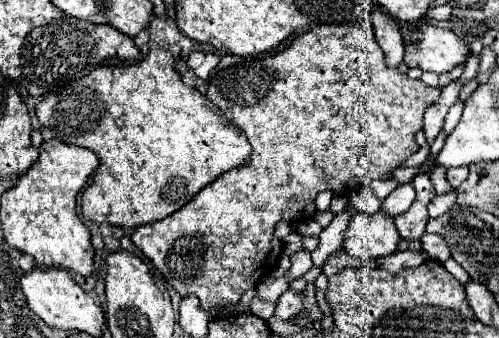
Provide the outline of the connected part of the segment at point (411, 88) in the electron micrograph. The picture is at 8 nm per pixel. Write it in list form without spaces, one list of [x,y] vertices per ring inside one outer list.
[[[366,18],[364,22],[358,24],[322,24],[316,26],[300,36],[296,36],[292,40],[292,46],[288,46],[282,52],[276,54],[266,54],[266,56],[250,56],[250,58],[240,58],[234,54],[226,54],[220,64],[214,68],[214,72],[210,74],[208,80],[208,92],[206,96],[222,110],[222,114],[236,126],[240,126],[246,136],[248,142],[252,144],[252,154],[243,165],[240,165],[222,176],[218,176],[212,184],[208,184],[206,188],[202,188],[186,206],[182,206],[178,212],[166,216],[164,220],[158,220],[154,224],[144,224],[138,230],[132,232],[132,242],[134,246],[162,272],[162,276],[168,280],[168,284],[184,298],[184,296],[198,296],[200,306],[208,312],[212,308],[218,306],[230,306],[236,304],[240,300],[240,296],[248,290],[252,290],[264,276],[268,276],[274,268],[276,262],[282,256],[282,242],[274,236],[276,224],[286,220],[286,222],[298,222],[298,220],[306,220],[312,218],[316,212],[316,204],[314,198],[318,192],[322,190],[332,190],[334,194],[343,194],[345,191],[358,191],[361,186],[366,186],[370,180],[384,180],[388,178],[390,170],[400,166],[404,160],[408,160],[412,154],[416,154],[418,144],[414,142],[414,134],[418,130],[422,130],[422,116],[424,110],[434,104],[440,96],[440,88],[432,88],[428,84],[424,84],[422,80],[410,80],[406,74],[402,74],[400,70],[392,70],[384,64],[384,54],[376,42],[374,36],[374,28],[372,22]]]

